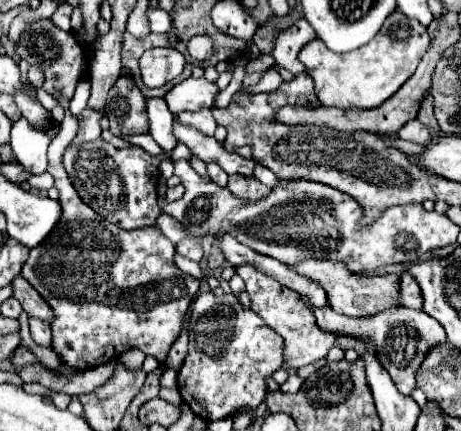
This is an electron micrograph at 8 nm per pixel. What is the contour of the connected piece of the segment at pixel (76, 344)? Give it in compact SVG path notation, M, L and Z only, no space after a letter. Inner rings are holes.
M58 91L52 97L64 107L60 133L48 147L48 173L56 179L62 215L48 239L30 249L22 267L22 277L54 311L52 351L76 371L118 359L128 349L140 349L164 363L200 283L176 267L174 247L158 227L126 231L80 203L62 167L62 155L78 133L78 119L70 113L70 99Z

